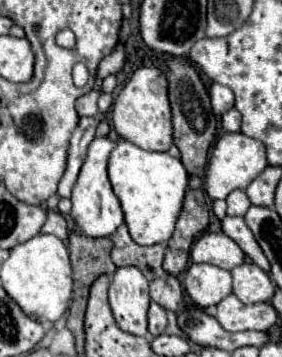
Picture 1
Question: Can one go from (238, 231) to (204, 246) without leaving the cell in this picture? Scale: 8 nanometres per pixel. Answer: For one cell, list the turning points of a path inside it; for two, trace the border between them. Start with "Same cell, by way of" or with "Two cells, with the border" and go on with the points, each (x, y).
Two cells, with the border (219, 231), (234, 240), (244, 251), (244, 254), (247, 254), (248, 260)

